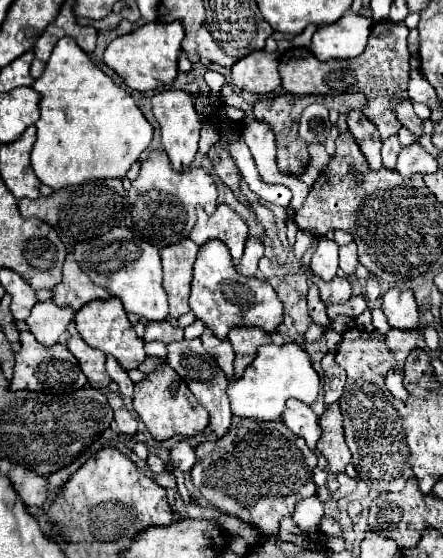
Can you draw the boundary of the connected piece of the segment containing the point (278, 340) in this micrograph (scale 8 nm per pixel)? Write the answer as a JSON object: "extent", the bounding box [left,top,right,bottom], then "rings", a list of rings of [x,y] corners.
{"extent":[227,328,285,376],"rings":[[[233,328],[227,338],[235,350],[235,376],[241,376],[243,370],[253,362],[259,346],[285,344],[283,334],[267,334],[261,328]]]}

